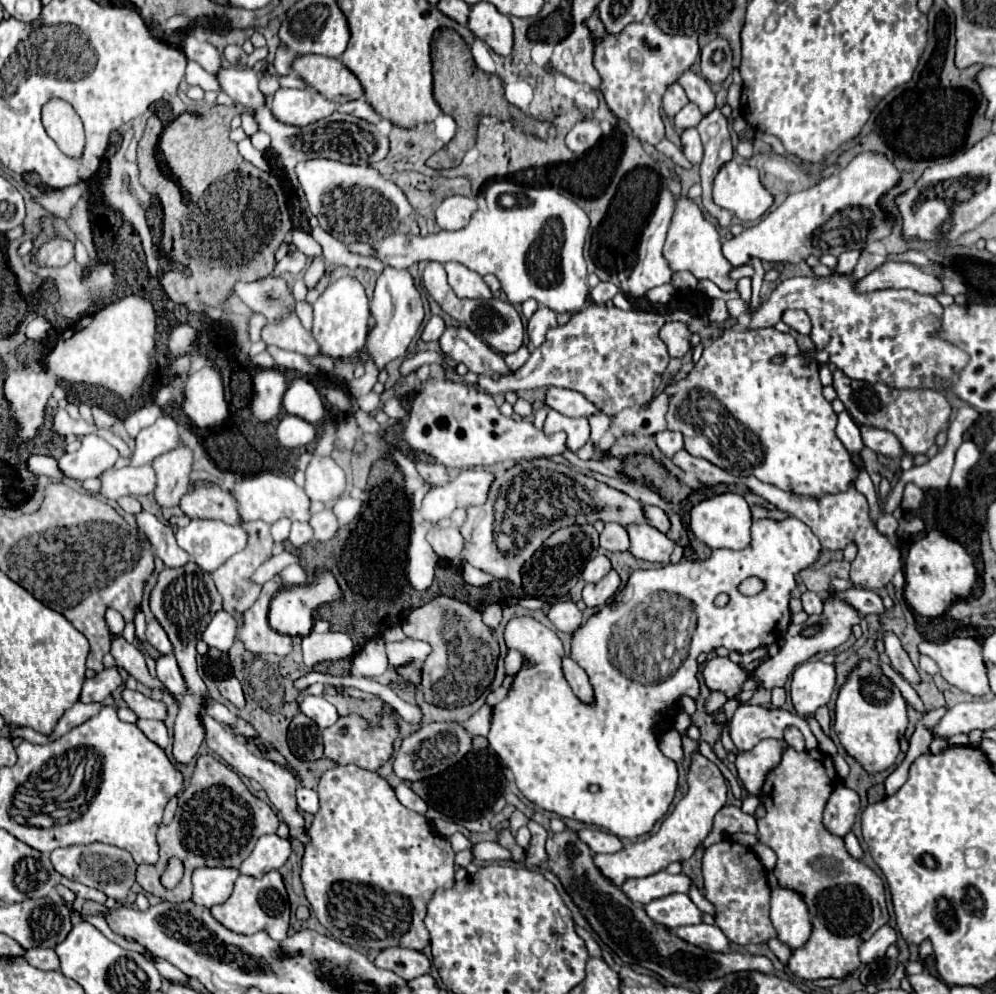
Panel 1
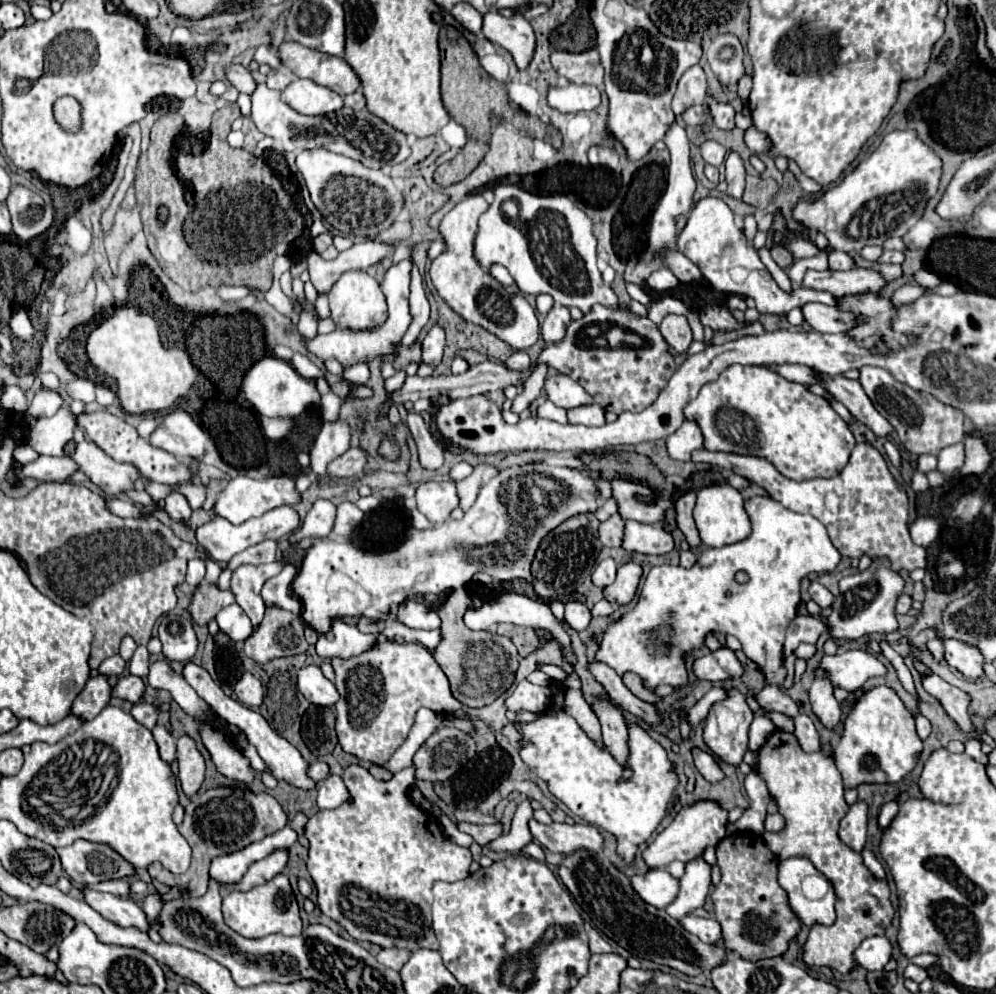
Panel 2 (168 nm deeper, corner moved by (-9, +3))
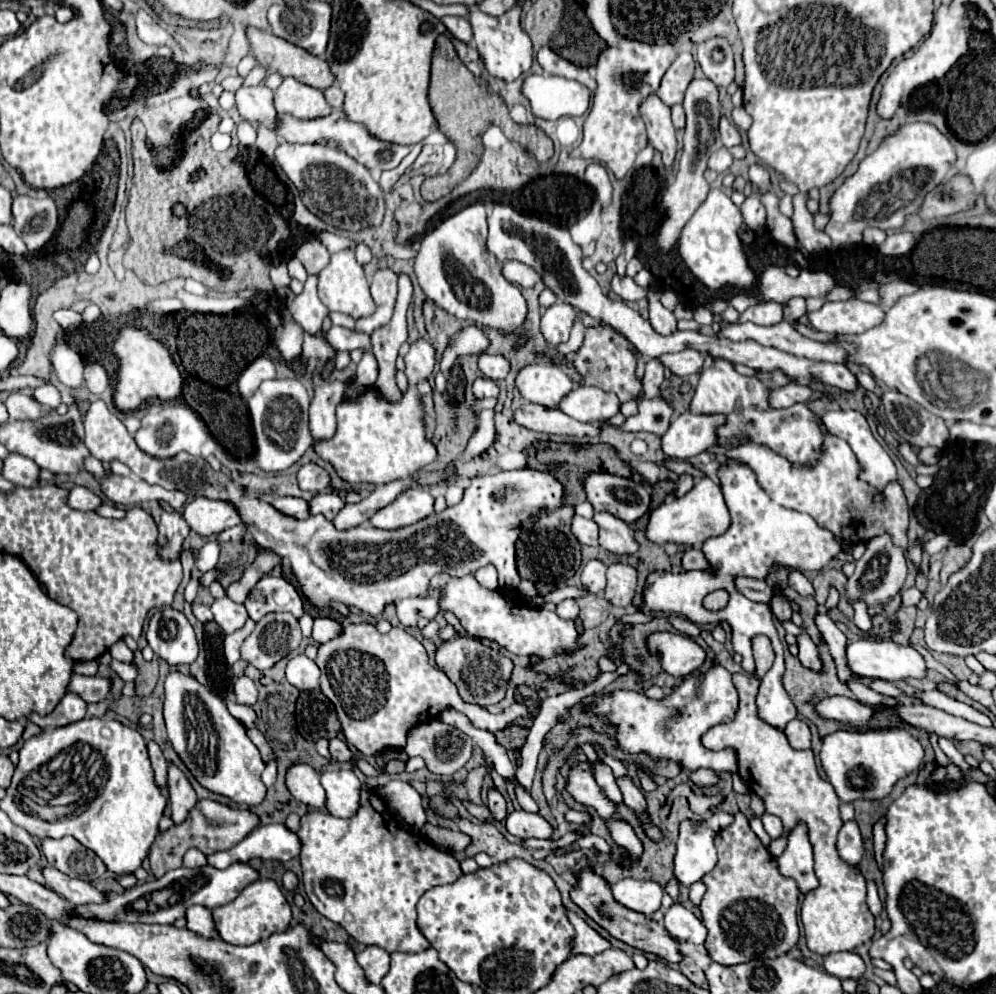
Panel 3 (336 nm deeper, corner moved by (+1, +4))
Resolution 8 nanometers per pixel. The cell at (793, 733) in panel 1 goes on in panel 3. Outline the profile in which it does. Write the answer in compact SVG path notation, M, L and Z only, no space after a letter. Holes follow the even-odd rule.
M798 718L790 720L788 726L786 726L786 730L784 730L784 734L786 734L786 738L788 738L788 742L790 742L790 746L794 750L806 750L806 748L810 748L812 734L810 734L810 728L808 728L806 722L802 722Z

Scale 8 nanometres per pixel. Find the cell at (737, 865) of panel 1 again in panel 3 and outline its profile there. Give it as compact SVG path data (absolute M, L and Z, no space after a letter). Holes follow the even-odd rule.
M736 814L734 822L716 834L714 844L718 850L718 864L714 866L712 872L708 872L702 878L702 882L706 884L706 894L700 902L702 922L708 928L708 938L704 946L710 958L718 964L734 966L734 964L742 964L750 960L778 958L786 954L790 948L796 946L798 936L800 936L798 918L796 918L800 892L796 890L796 882L792 882L790 878L784 878L778 872L774 856L764 848L758 836L750 830L744 814Z

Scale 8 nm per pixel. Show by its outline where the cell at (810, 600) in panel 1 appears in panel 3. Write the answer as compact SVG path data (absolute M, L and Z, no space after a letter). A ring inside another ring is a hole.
M790 572L788 586L792 586L800 596L814 596L814 586L802 572Z

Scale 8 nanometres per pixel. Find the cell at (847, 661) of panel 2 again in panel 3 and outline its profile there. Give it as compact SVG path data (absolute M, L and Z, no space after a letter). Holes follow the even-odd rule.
M860 638L846 646L848 668L854 676L900 680L924 678L924 658L910 646Z

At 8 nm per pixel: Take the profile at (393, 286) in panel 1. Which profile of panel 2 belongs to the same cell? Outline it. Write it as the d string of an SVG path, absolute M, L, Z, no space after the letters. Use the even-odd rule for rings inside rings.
M400 261L400 263L392 265L386 271L386 277L384 277L384 283L382 283L382 291L384 291L386 301L388 301L388 319L380 327L374 327L370 331L338 329L338 331L328 333L328 335L316 335L314 339L306 339L308 351L312 351L314 355L318 355L320 359L332 359L332 357L336 357L344 367L354 365L354 363L368 363L374 357L392 355L394 347L400 343L402 335L406 333L406 329L408 329L408 325L412 321L412 315L410 315L410 309L408 309L410 269L412 269L410 261Z

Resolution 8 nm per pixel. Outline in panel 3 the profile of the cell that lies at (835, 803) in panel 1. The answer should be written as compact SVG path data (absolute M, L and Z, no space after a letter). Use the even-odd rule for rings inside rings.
M848 820L840 828L840 832L838 832L838 854L842 860L846 860L852 866L856 866L862 860L864 846L862 846L862 836L860 836L856 820Z

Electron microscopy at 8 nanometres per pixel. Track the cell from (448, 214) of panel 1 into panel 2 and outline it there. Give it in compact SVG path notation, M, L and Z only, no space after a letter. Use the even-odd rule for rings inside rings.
M468 195L462 199L440 223L440 235L444 239L444 253L438 255L430 265L430 279L438 295L466 321L484 327L498 339L506 341L516 351L532 347L538 337L536 311L530 307L524 295L510 295L502 283L498 283L490 271L474 259L474 235L478 233L478 217L488 209L488 201L482 195Z

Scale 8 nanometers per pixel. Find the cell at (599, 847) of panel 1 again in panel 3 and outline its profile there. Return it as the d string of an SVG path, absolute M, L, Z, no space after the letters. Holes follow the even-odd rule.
M514 810L506 818L506 828L518 838L552 838L552 826L540 814L524 810Z

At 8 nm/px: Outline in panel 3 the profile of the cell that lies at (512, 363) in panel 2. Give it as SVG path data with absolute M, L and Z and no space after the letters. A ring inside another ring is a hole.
M480 354L478 366L482 374L492 380L500 380L506 378L506 374L510 374L510 360L502 354Z

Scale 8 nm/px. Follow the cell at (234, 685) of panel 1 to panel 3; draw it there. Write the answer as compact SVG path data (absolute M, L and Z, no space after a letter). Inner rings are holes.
M240 676L234 684L234 696L236 696L236 702L238 704L246 704L246 706L252 706L258 698L258 690L254 686L254 682L248 678L248 676Z

